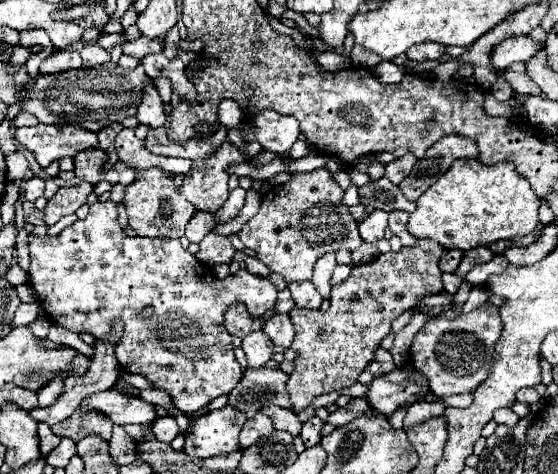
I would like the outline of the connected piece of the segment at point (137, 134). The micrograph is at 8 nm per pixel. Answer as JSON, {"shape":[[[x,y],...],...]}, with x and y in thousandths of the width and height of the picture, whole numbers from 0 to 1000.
{"shape":[[[249,262],[235,274],[217,274],[210,287],[210,325],[213,338],[224,342],[231,354],[260,359],[260,354],[292,354],[299,346],[296,329],[278,329],[260,312],[260,287],[271,270]]]}

